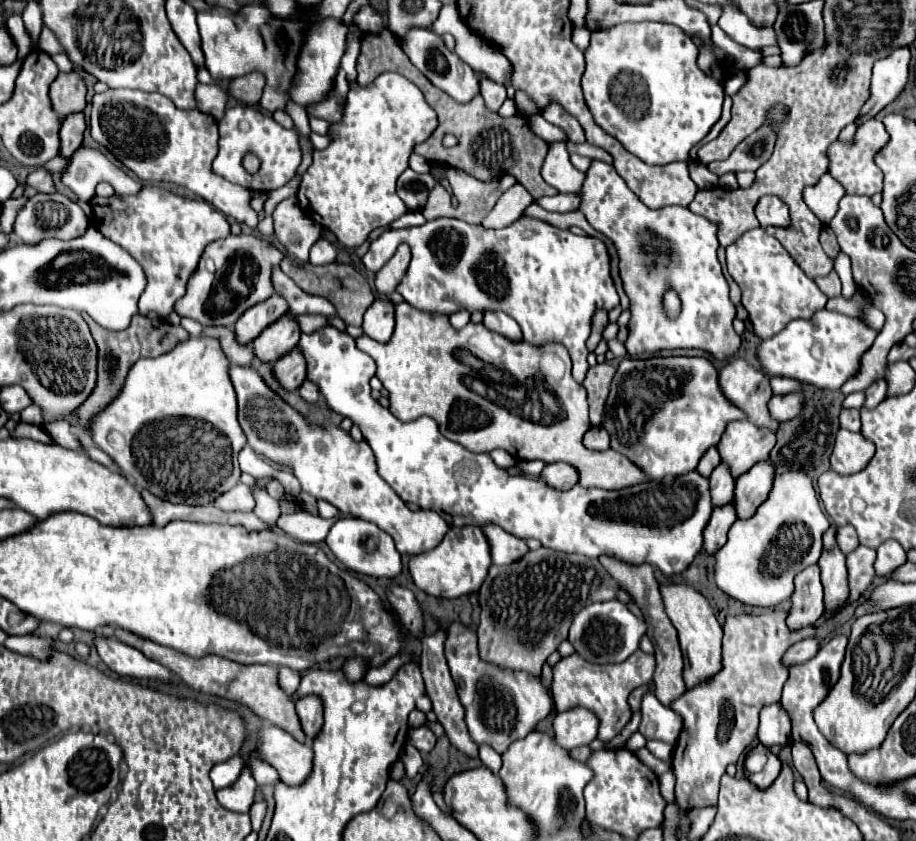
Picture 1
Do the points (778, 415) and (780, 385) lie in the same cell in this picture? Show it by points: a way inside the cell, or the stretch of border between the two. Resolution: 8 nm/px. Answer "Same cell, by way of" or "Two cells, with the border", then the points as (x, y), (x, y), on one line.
Two cells, with the border (774, 394), (787, 395), (787, 393), (794, 393), (799, 391)

